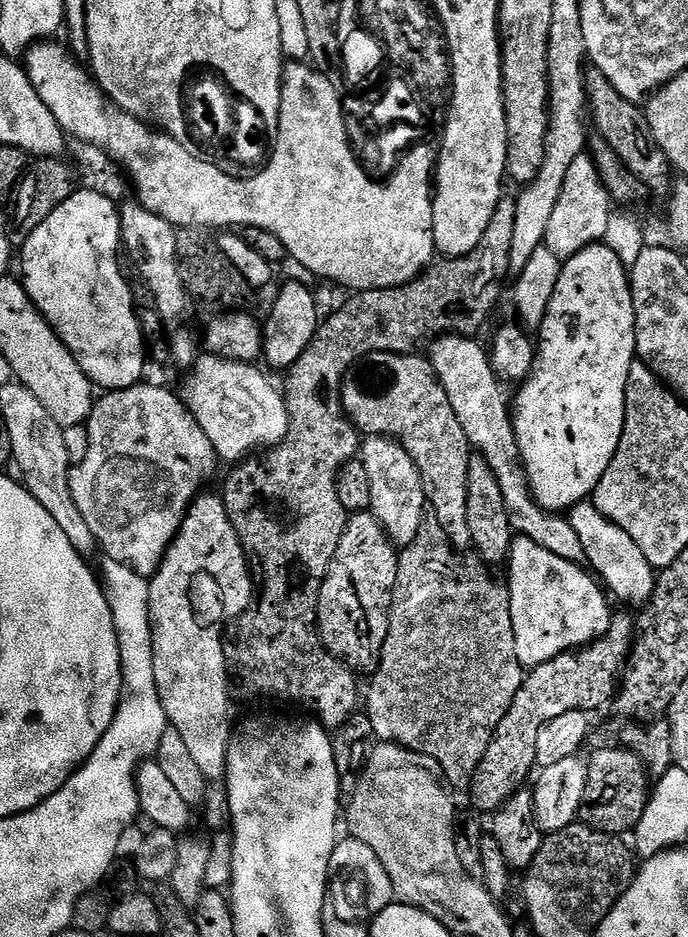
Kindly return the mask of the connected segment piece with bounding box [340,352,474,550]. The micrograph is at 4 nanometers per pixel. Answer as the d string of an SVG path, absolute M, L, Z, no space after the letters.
M403 352L375 353L376 368L382 375L388 376L388 385L381 392L371 392L368 388L359 388L352 382L345 383L340 389L340 402L344 405L344 413L351 420L356 431L365 437L387 436L397 441L410 454L414 466L420 472L420 481L424 484L424 498L430 505L430 512L436 515L435 527L439 528L444 539L457 550L471 549L473 542L467 518L467 468L474 455L462 430L462 422L454 414L454 406L450 406L450 398L441 386L432 364L420 354Z

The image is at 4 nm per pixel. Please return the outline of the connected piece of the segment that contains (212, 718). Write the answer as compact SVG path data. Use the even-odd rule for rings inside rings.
M197 495L196 499L192 501L192 506L189 508L178 534L172 539L172 545L168 548L164 561L160 564L160 569L148 581L149 620L152 623L154 677L157 682L158 696L162 702L162 710L166 714L171 728L178 730L178 734L182 734L182 739L186 741L186 747L190 749L190 754L194 758L198 770L202 770L204 779L215 782L215 780L225 779L228 770L228 745L230 743L230 731L228 732L228 680L230 684L230 673L228 662L224 659L226 629L249 607L254 596L254 577L250 571L248 557L244 554L242 542L224 509L223 499L219 495L204 495Z

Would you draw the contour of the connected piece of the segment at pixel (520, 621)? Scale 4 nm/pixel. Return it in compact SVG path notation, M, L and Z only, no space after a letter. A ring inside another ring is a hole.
M516 542L507 558L507 568L514 646L525 670L542 666L542 662L550 662L563 652L590 645L608 633L614 615L613 609L608 609L609 597L581 565L558 558L558 554L550 554L550 550L537 544Z

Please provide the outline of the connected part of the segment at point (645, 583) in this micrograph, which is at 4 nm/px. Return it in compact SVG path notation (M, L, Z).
M585 502L576 505L571 509L570 519L574 534L578 534L578 539L582 542L587 567L599 577L603 587L613 597L616 595L624 604L647 605L656 588L658 572L650 562L646 562L646 554L642 554L642 550L638 550L638 542L634 542L634 538L630 538L630 534L626 534L626 530L622 530L604 517L597 510L595 503Z

